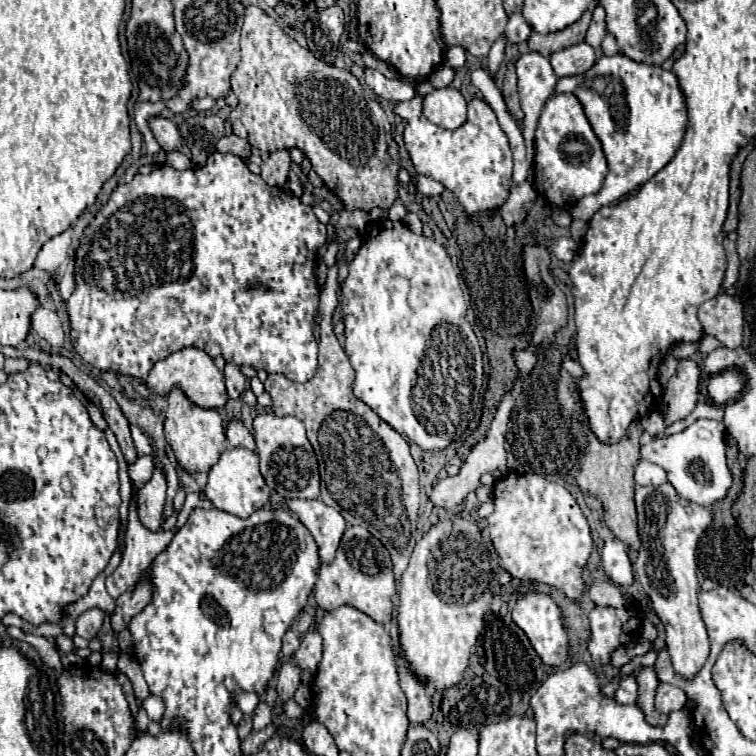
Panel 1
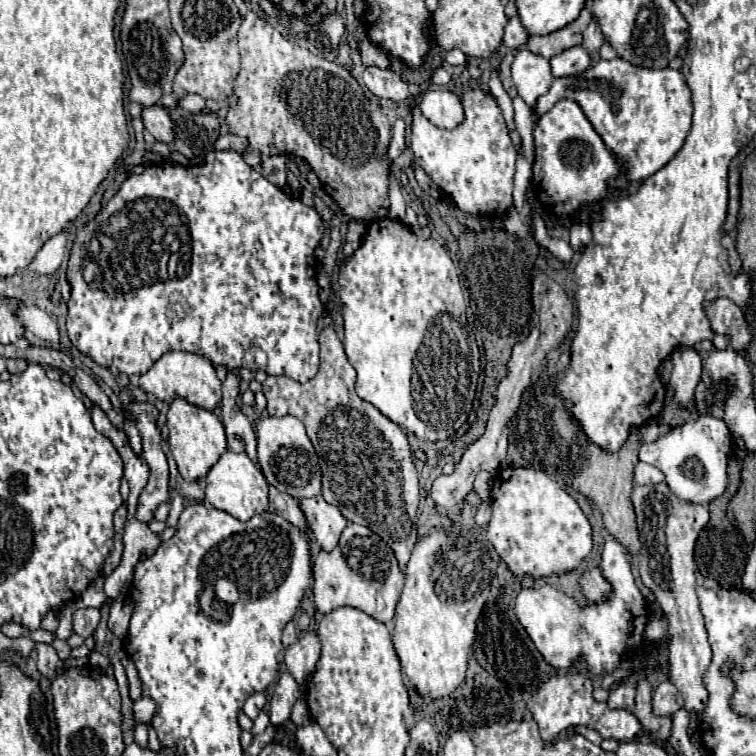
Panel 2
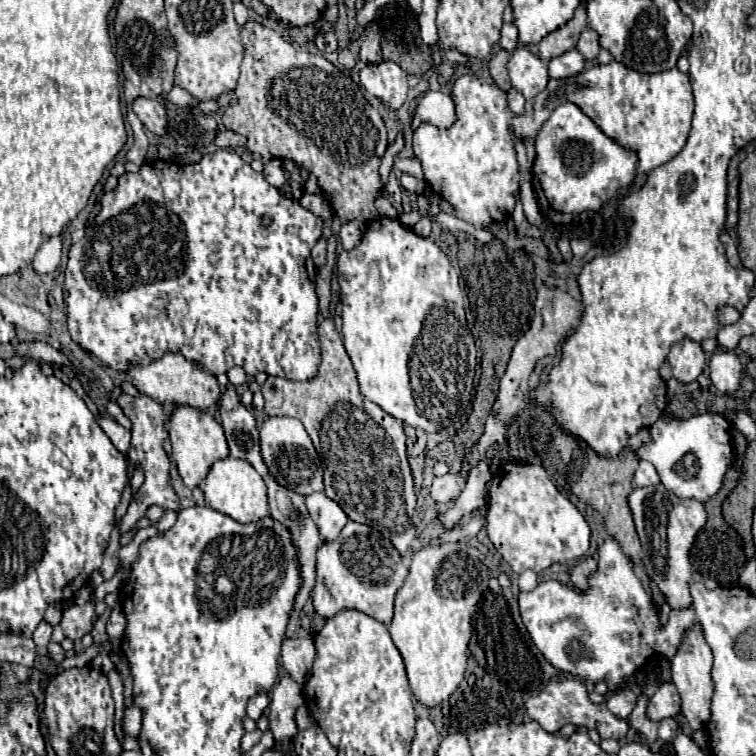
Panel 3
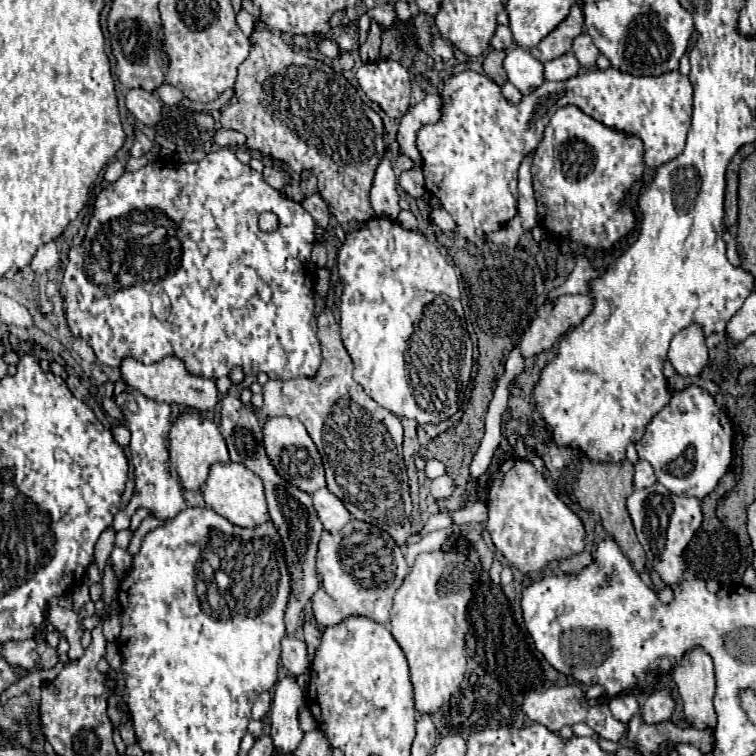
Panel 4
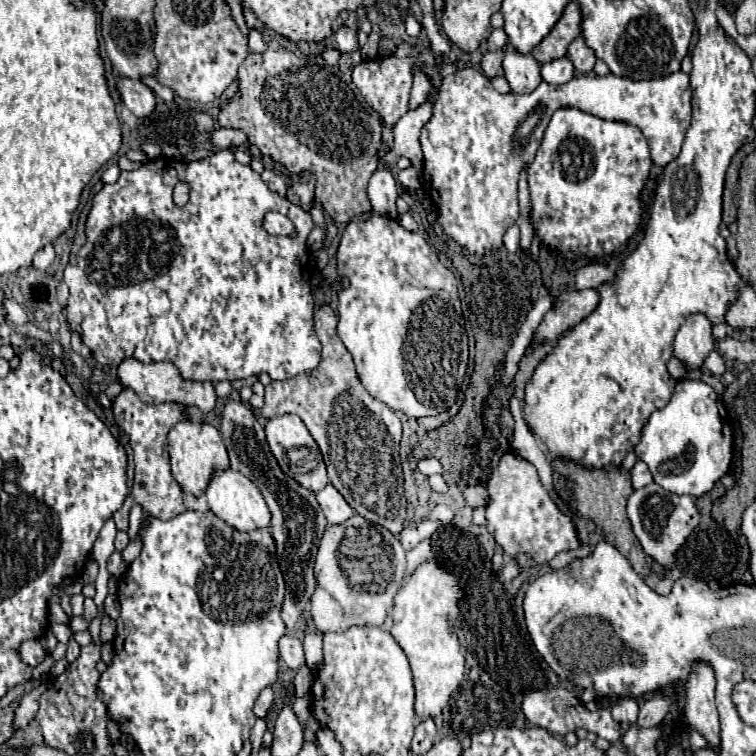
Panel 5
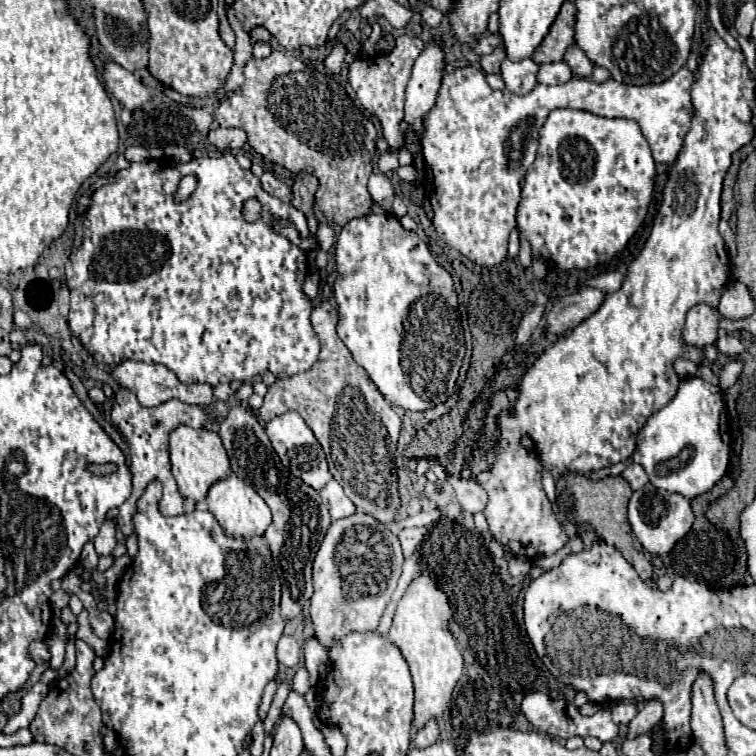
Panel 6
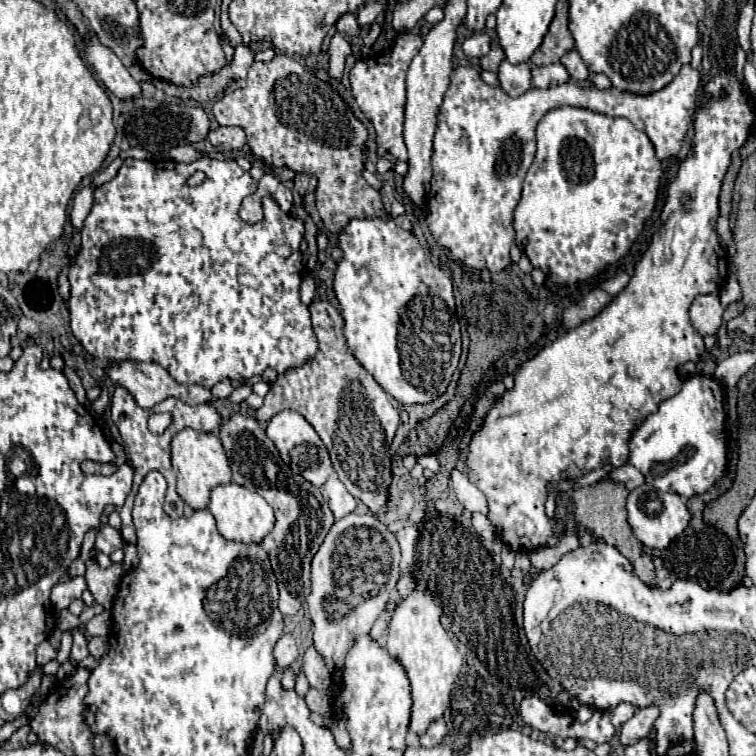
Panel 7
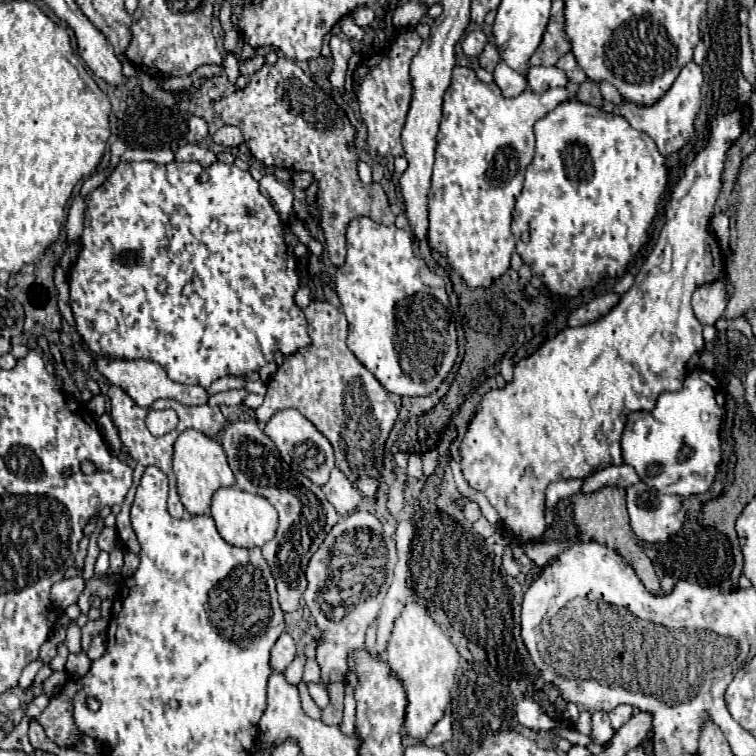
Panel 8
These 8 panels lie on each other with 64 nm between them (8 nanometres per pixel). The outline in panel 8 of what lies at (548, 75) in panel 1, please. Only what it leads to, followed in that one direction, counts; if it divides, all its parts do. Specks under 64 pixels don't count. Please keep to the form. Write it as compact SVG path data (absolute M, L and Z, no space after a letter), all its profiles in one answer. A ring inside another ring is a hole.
M500 62L494 70L494 82L498 84L498 88L502 90L504 96L514 98L518 94L522 94L528 88L528 80L524 74L512 70L508 64Z

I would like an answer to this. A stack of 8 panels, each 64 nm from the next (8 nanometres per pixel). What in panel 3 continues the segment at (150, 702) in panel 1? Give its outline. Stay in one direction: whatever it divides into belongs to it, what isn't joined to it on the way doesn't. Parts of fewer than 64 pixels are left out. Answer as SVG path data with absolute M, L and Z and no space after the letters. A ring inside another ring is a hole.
M132 704L128 710L126 710L126 718L124 718L124 732L128 736L138 736L140 734L140 728L142 728L142 714L144 710L138 706L138 704Z

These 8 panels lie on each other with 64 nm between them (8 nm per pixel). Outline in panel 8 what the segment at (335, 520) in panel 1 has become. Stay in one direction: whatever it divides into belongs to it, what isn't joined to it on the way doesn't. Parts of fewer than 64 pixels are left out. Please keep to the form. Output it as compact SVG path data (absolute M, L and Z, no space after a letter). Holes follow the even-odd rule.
M338 468L332 470L330 480L322 486L322 492L326 494L326 500L336 508L338 516L346 516L354 512L358 502L362 500L360 492L356 492L356 488L348 484L348 478Z

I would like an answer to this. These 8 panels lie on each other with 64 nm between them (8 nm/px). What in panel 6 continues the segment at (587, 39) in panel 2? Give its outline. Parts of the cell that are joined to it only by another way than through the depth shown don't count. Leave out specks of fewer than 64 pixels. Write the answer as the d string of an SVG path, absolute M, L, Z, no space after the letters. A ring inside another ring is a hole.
M572 44L572 46L566 50L564 62L572 68L572 74L574 74L574 76L584 76L584 78L588 78L588 76L592 74L592 68L594 68L594 64L590 62L590 58L588 58L576 44Z

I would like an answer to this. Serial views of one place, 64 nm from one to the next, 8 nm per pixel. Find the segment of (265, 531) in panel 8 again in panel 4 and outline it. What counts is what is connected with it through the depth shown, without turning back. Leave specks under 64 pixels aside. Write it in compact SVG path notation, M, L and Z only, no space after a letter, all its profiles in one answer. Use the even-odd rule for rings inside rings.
M216 462L216 464L212 464L210 476L208 476L206 484L202 486L202 494L204 494L208 508L212 508L220 516L228 518L236 526L254 528L258 524L264 524L270 518L268 508L266 508L264 484L260 480L260 476L256 476L244 464L236 464L236 462L228 462L228 464Z

